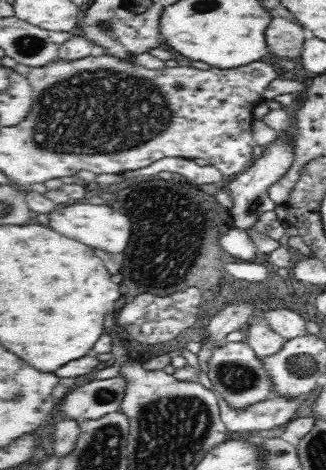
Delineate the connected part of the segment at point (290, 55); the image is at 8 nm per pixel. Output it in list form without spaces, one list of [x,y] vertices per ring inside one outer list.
[[[273,19],[273,25],[267,29],[267,45],[271,49],[271,55],[277,55],[281,59],[273,59],[275,62],[291,64],[296,61],[304,49],[305,29],[299,23],[289,23],[285,19]]]

